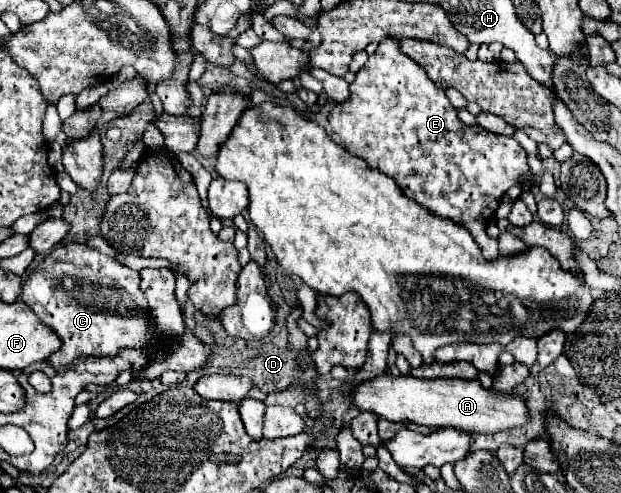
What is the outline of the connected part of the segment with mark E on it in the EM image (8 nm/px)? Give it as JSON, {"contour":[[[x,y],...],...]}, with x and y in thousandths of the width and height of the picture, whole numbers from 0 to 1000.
{"contour":[[[631,75],[612,83],[609,99],[593,116],[589,132],[564,168],[564,197],[535,221],[528,241],[538,270],[554,286],[554,298],[567,314],[583,318],[596,339],[631,359],[657,404],[686,420],[702,440],[750,460],[770,493],[779,525],[802,525],[802,489],[783,477],[783,452],[802,424],[808,396],[828,375],[837,379],[834,363],[850,343],[847,306],[821,278],[786,270],[776,258],[747,254],[715,185],[689,164],[683,140],[676,140],[670,124],[644,108],[641,83],[631,83]]]}

